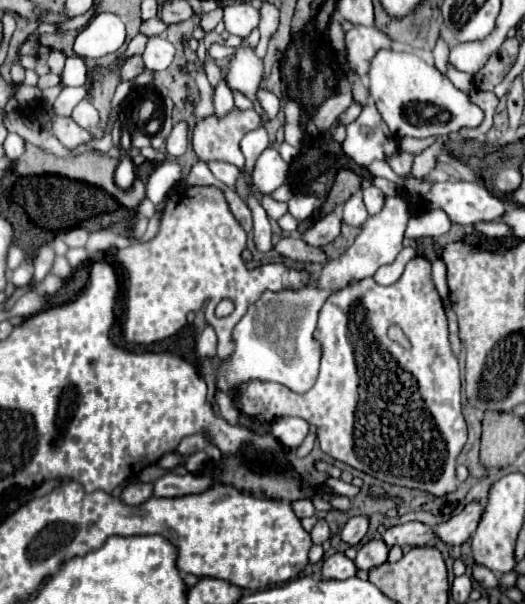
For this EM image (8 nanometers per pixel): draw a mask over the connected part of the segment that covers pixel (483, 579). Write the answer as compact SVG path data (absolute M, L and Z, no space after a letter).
M476 566L476 568L474 568L474 578L476 578L484 588L500 588L500 578L498 578L492 570L488 570L488 568L484 568L484 566Z

